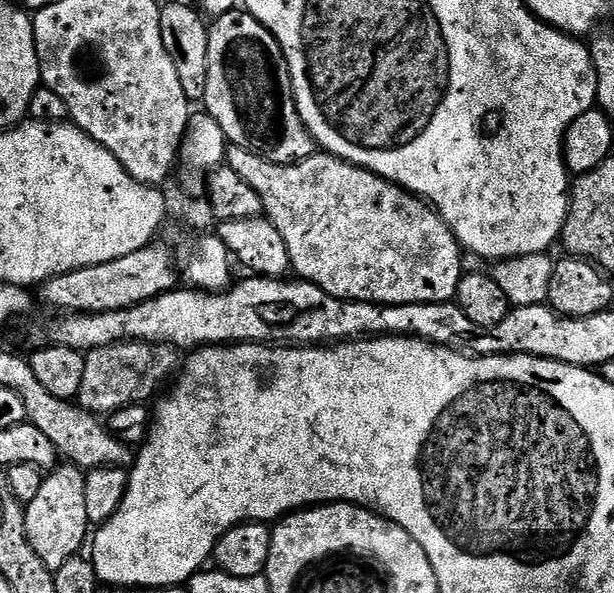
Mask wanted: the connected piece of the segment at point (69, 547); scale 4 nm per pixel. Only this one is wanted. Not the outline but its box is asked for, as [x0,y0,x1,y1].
[25,464,91,572]

